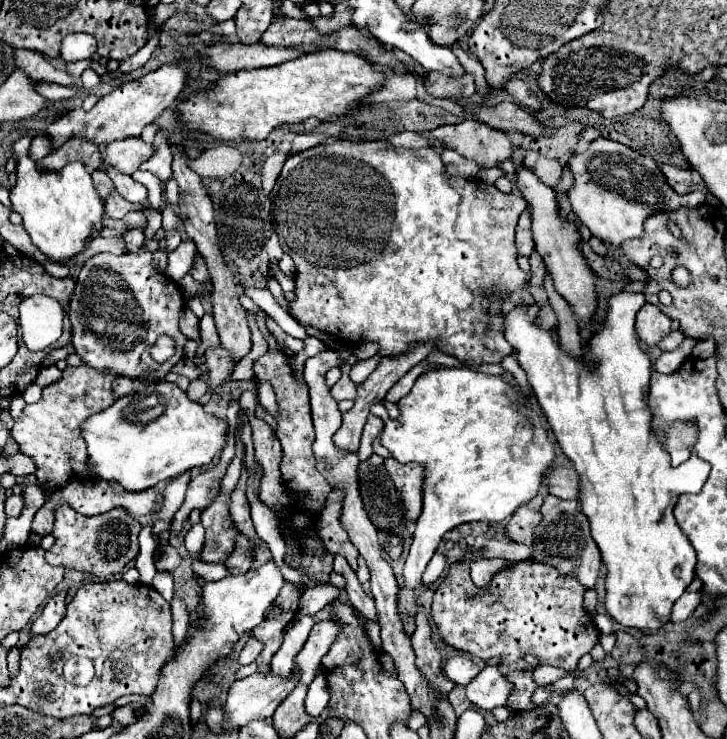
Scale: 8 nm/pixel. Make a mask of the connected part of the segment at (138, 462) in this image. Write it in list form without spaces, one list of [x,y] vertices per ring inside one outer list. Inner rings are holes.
[[[169,381],[151,383],[149,387],[141,387],[131,395],[119,397],[111,407],[91,415],[83,423],[83,439],[87,439],[91,475],[103,481],[115,479],[125,487],[125,491],[143,491],[161,481],[173,479],[193,467],[211,463],[213,457],[223,451],[227,437],[227,419],[209,415],[201,403],[191,401],[185,391],[181,391],[175,383]]]

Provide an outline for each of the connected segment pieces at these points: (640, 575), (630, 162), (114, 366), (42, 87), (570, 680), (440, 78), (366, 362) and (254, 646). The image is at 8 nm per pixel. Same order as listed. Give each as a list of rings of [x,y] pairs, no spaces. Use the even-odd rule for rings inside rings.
[[[619,291],[619,293],[613,293],[613,295],[609,297],[609,309],[607,309],[607,315],[605,315],[603,323],[599,323],[599,329],[597,329],[595,333],[591,333],[589,339],[583,341],[583,357],[573,357],[573,355],[569,355],[569,353],[559,345],[559,341],[555,339],[553,329],[543,329],[543,327],[539,325],[537,319],[531,321],[531,319],[529,319],[529,307],[523,305],[523,303],[521,303],[521,305],[515,305],[513,311],[505,313],[503,319],[505,319],[505,339],[507,339],[507,341],[511,343],[511,347],[515,349],[517,361],[519,361],[521,369],[527,373],[527,377],[529,377],[529,385],[531,385],[531,389],[533,389],[533,393],[535,393],[535,397],[537,397],[537,401],[539,401],[539,405],[541,405],[545,417],[547,417],[547,421],[549,421],[553,433],[555,433],[557,443],[561,445],[563,453],[573,461],[575,471],[577,471],[577,475],[581,477],[581,499],[579,499],[579,503],[581,503],[583,513],[589,517],[591,535],[593,535],[597,547],[601,549],[603,561],[605,561],[605,565],[607,565],[607,577],[605,577],[605,591],[607,591],[607,595],[605,595],[605,607],[607,607],[609,615],[611,615],[617,623],[621,623],[621,625],[625,625],[625,627],[635,627],[635,629],[659,629],[661,625],[665,625],[665,623],[669,621],[669,613],[671,613],[673,603],[683,595],[685,587],[693,581],[693,577],[695,577],[693,571],[695,571],[695,563],[697,563],[695,551],[693,551],[689,539],[685,537],[685,533],[683,533],[683,531],[679,529],[679,525],[675,523],[673,507],[675,507],[677,497],[679,497],[681,493],[699,493],[699,491],[701,491],[703,481],[709,477],[711,465],[699,459],[696,455],[693,455],[684,462],[682,467],[671,467],[671,465],[669,465],[669,455],[667,455],[665,443],[663,443],[665,437],[663,437],[663,433],[657,433],[657,431],[651,427],[651,411],[649,411],[649,405],[647,405],[647,391],[649,391],[649,379],[651,379],[651,371],[653,371],[653,361],[651,361],[649,355],[639,347],[639,337],[637,337],[637,331],[635,331],[635,313],[637,313],[637,309],[639,309],[643,303],[645,303],[645,295],[643,295],[641,291],[639,291],[639,293],[635,293],[635,291]],[[585,353],[589,353],[591,359],[587,359]]]
[[[601,137],[593,141],[587,151],[573,153],[567,163],[575,175],[575,185],[567,193],[573,213],[595,237],[615,249],[621,249],[629,239],[641,239],[643,223],[651,215],[679,207],[693,209],[705,203],[705,193],[701,191],[679,195],[671,189],[653,157],[641,155],[611,139]]]
[[[141,245],[139,253],[123,253],[123,255],[111,255],[111,253],[99,253],[91,257],[79,271],[77,275],[77,287],[71,297],[71,307],[75,307],[75,313],[71,315],[71,325],[73,325],[73,337],[71,343],[77,351],[77,355],[93,369],[99,371],[111,371],[115,375],[123,377],[139,377],[145,369],[153,369],[163,377],[175,363],[179,363],[185,357],[185,345],[189,337],[185,337],[179,331],[179,317],[185,309],[183,303],[183,293],[175,281],[169,277],[161,275],[157,269],[153,269],[153,253]],[[169,333],[177,341],[177,353],[173,359],[165,363],[157,363],[149,355],[149,347],[157,341],[159,335]]]
[[[39,83],[37,91],[47,97],[49,101],[61,101],[61,99],[69,99],[73,95],[79,93],[79,87],[73,85],[73,87],[65,87],[65,85],[57,85],[57,83]]]
[[[569,675],[569,677],[559,679],[557,683],[551,683],[551,689],[557,691],[557,693],[569,693],[569,691],[575,689],[575,681],[577,681],[577,679],[575,679],[573,675]]]
[[[431,71],[427,75],[427,93],[437,99],[453,99],[455,95],[471,97],[475,93],[475,79],[467,71],[463,77],[445,77],[439,71]]]
[[[373,355],[373,357],[363,359],[363,361],[359,361],[357,365],[353,365],[353,369],[351,369],[351,373],[349,373],[351,381],[357,383],[357,385],[363,383],[363,381],[369,377],[369,373],[375,371],[375,367],[377,367],[379,361],[381,361],[381,355]]]
[[[249,637],[249,641],[245,643],[245,647],[243,647],[243,651],[241,651],[239,663],[241,663],[241,665],[253,663],[253,661],[261,655],[261,651],[263,651],[263,643],[261,643],[259,639],[255,639],[255,637]]]

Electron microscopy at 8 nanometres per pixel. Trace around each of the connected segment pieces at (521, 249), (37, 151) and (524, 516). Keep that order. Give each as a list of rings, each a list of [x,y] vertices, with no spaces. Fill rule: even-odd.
[[[525,209],[519,217],[517,233],[515,233],[515,245],[517,245],[517,253],[523,257],[529,257],[535,249],[533,231],[531,231],[531,209]]]
[[[37,135],[33,137],[33,143],[31,143],[31,157],[35,157],[35,161],[43,159],[47,153],[53,151],[53,143],[47,135]]]
[[[527,505],[519,507],[511,521],[507,523],[507,535],[519,543],[525,543],[525,545],[533,545],[535,543],[535,537],[533,537],[533,531],[535,527],[541,523],[543,515],[535,509],[529,509]]]

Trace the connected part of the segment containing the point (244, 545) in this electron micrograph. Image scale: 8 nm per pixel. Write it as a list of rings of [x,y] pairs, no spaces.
[[[239,537],[237,539],[237,545],[235,545],[235,551],[231,553],[229,561],[225,563],[229,567],[231,573],[245,573],[247,569],[251,569],[251,563],[253,563],[253,549],[251,549],[251,541],[247,537]]]

